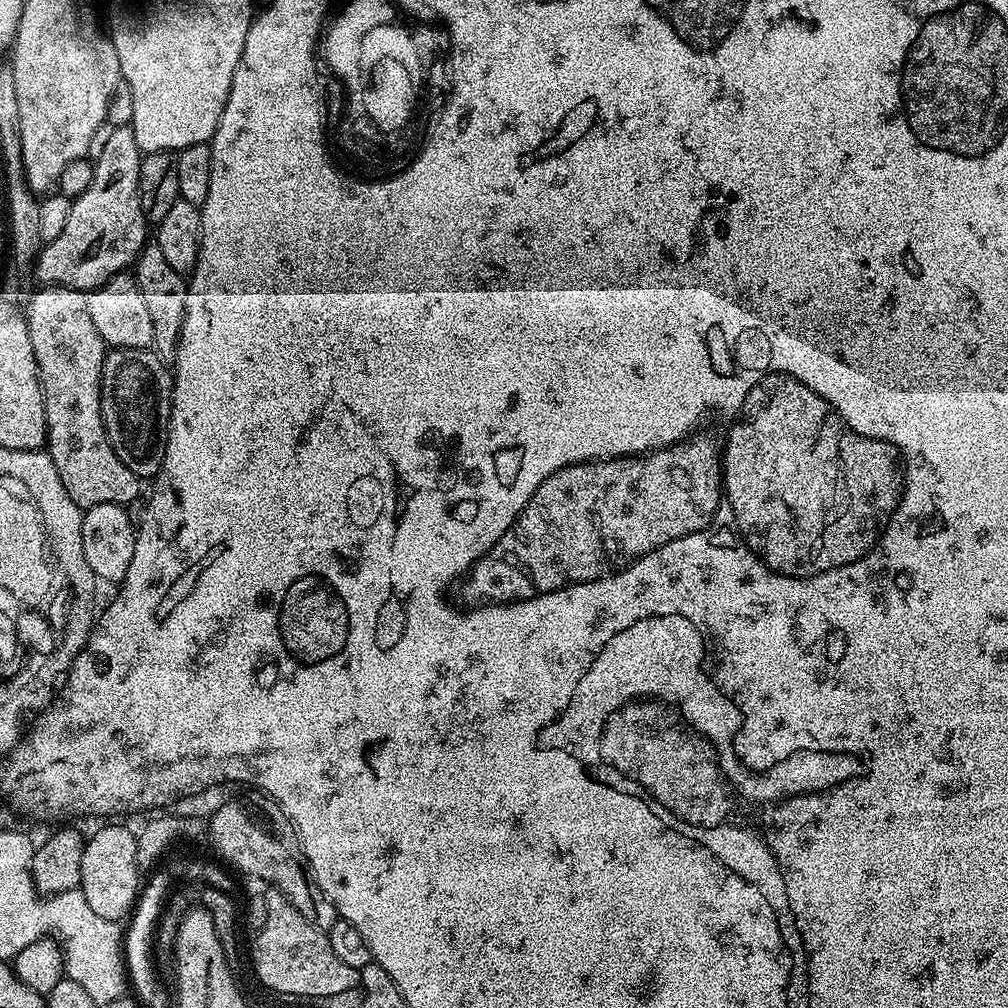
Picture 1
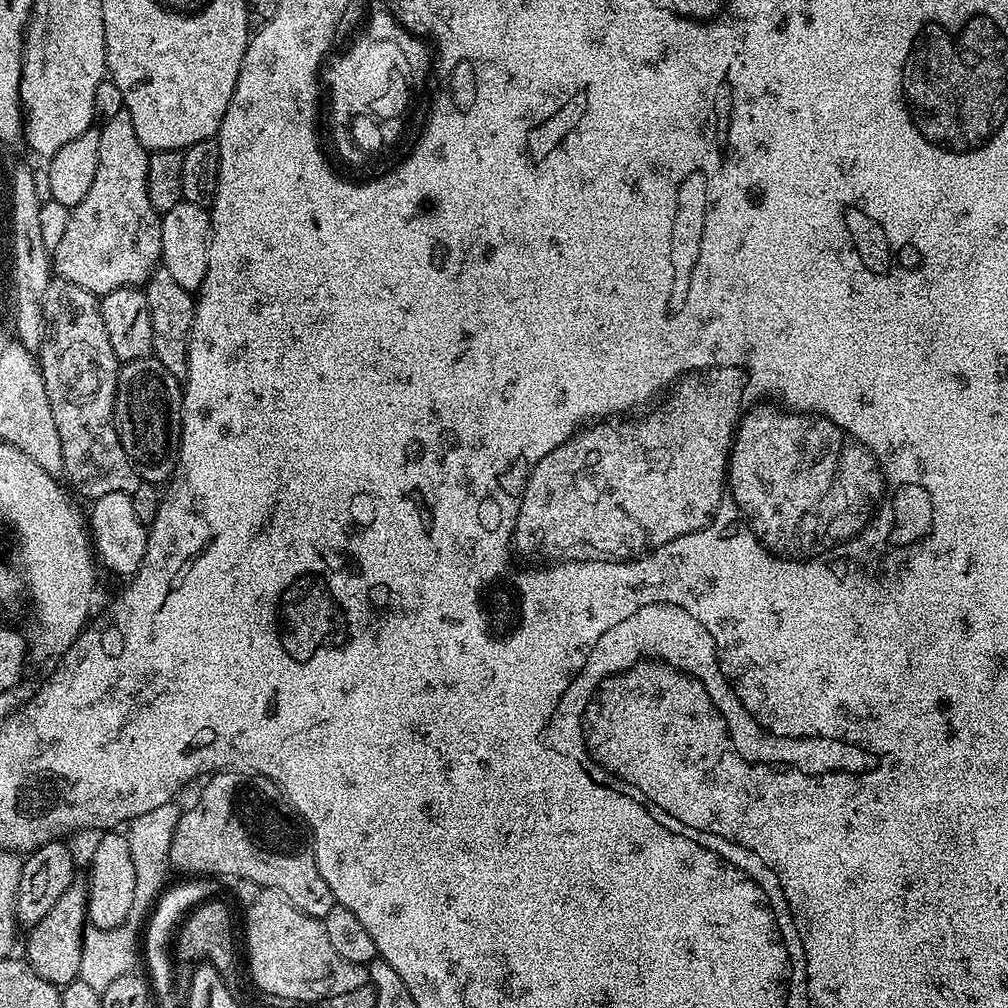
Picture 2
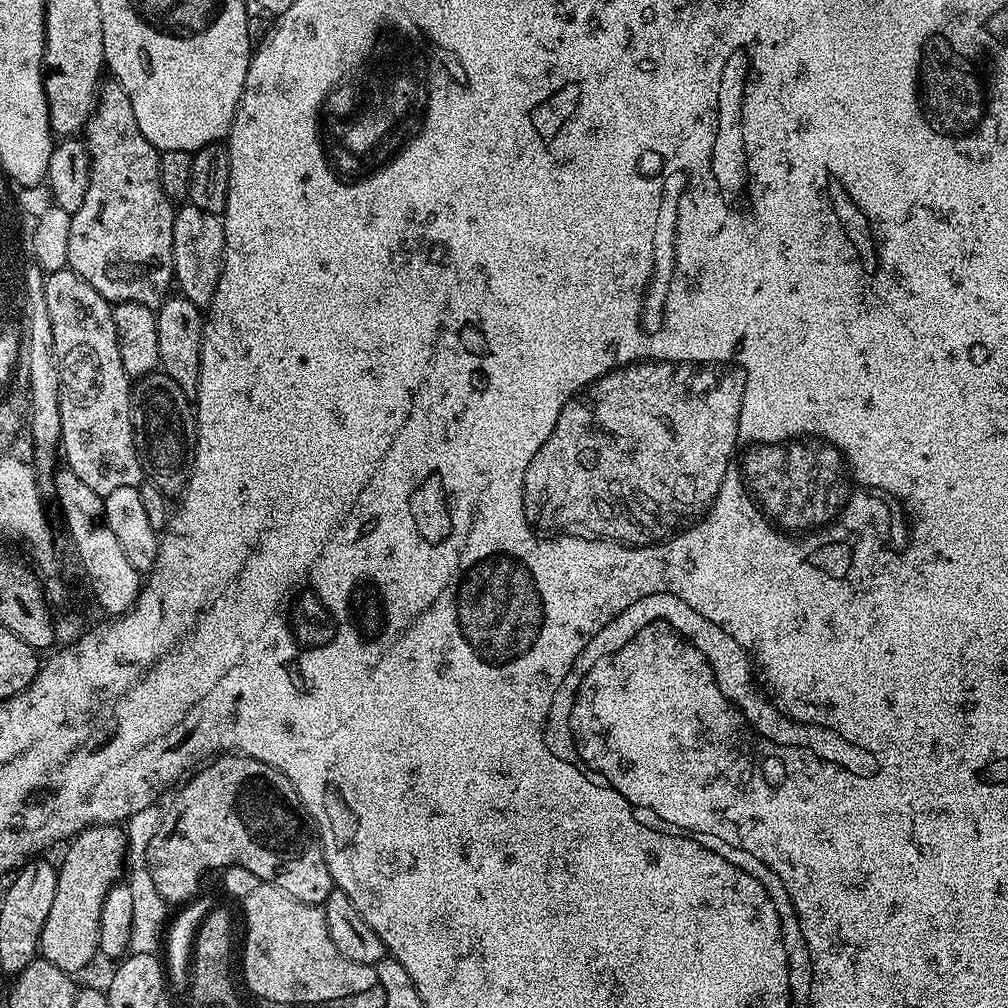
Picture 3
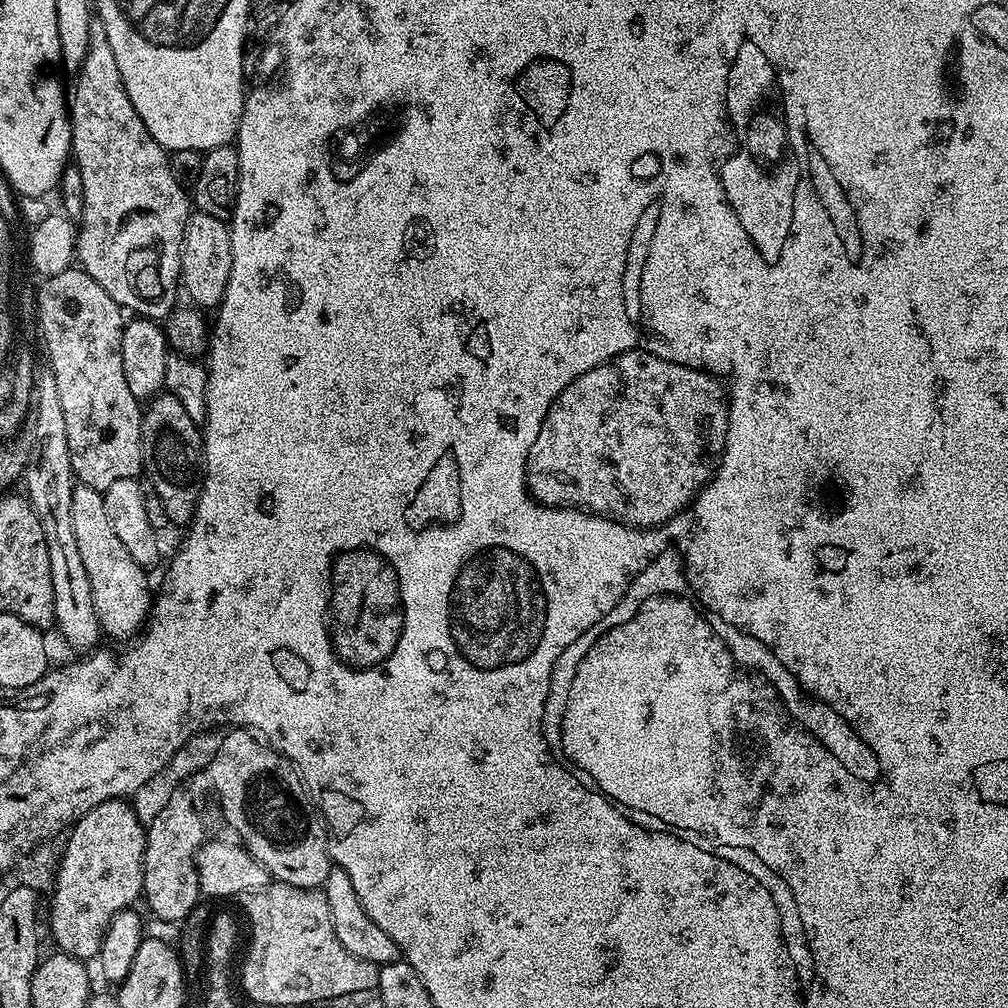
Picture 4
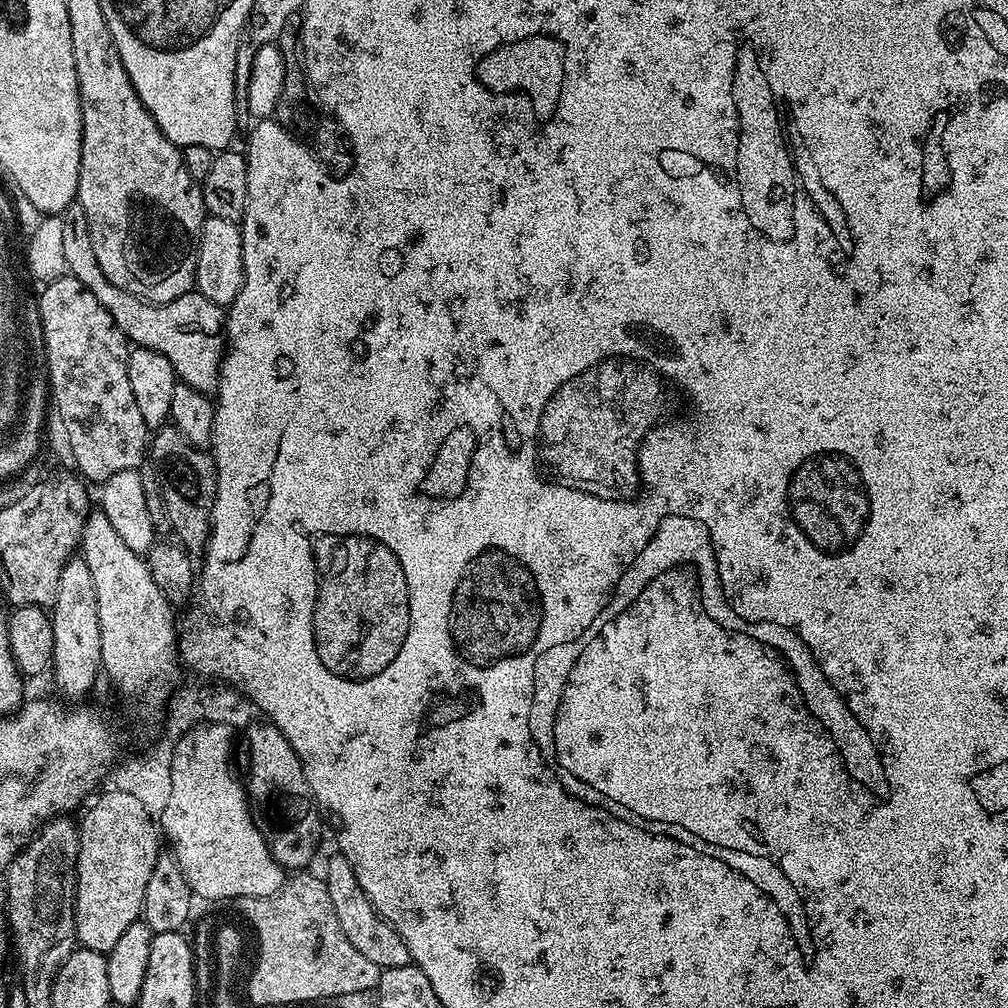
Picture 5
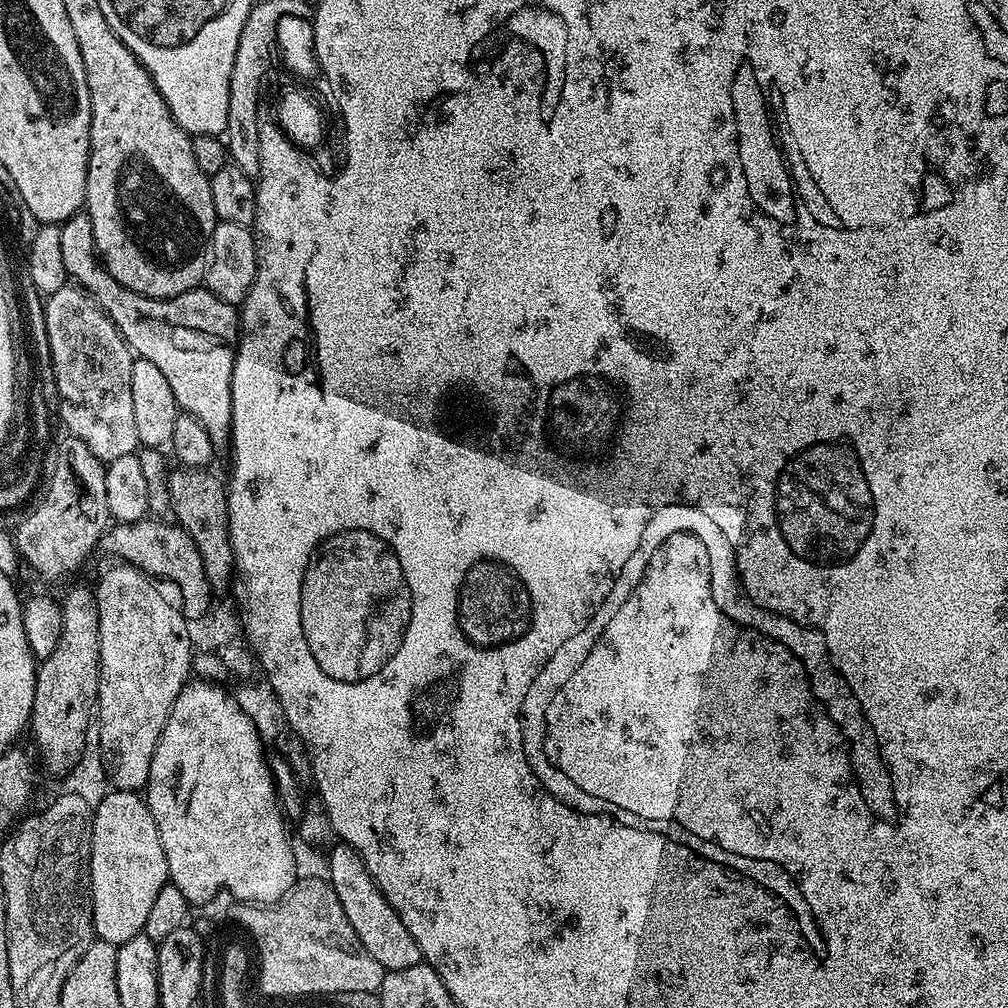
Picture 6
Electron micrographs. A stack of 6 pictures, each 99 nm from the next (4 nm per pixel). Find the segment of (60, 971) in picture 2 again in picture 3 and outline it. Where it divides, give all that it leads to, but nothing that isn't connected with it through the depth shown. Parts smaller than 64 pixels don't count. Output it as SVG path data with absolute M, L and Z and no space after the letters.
M94 824L91 828L82 829L67 845L69 848L64 861L59 861L54 903L46 917L46 926L42 926L38 949L39 955L58 966L58 970L77 974L92 959L97 959L102 902L106 902L106 894L121 879L120 871L124 868L122 829L115 824Z

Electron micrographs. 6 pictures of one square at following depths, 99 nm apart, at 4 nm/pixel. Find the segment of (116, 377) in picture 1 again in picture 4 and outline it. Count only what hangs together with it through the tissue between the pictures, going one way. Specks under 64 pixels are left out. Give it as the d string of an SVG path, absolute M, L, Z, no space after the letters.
M167 390L161 391L159 396L153 396L147 401L140 421L142 422L140 441L144 459L143 475L145 477L148 475L147 483L156 491L158 498L162 498L162 507L166 509L169 525L187 526L192 523L192 515L196 513L198 498L202 494L204 485L204 438L201 425L196 424L194 418L190 418L190 414L186 414L182 402L178 402L178 398L174 398L174 394L170 394Z

